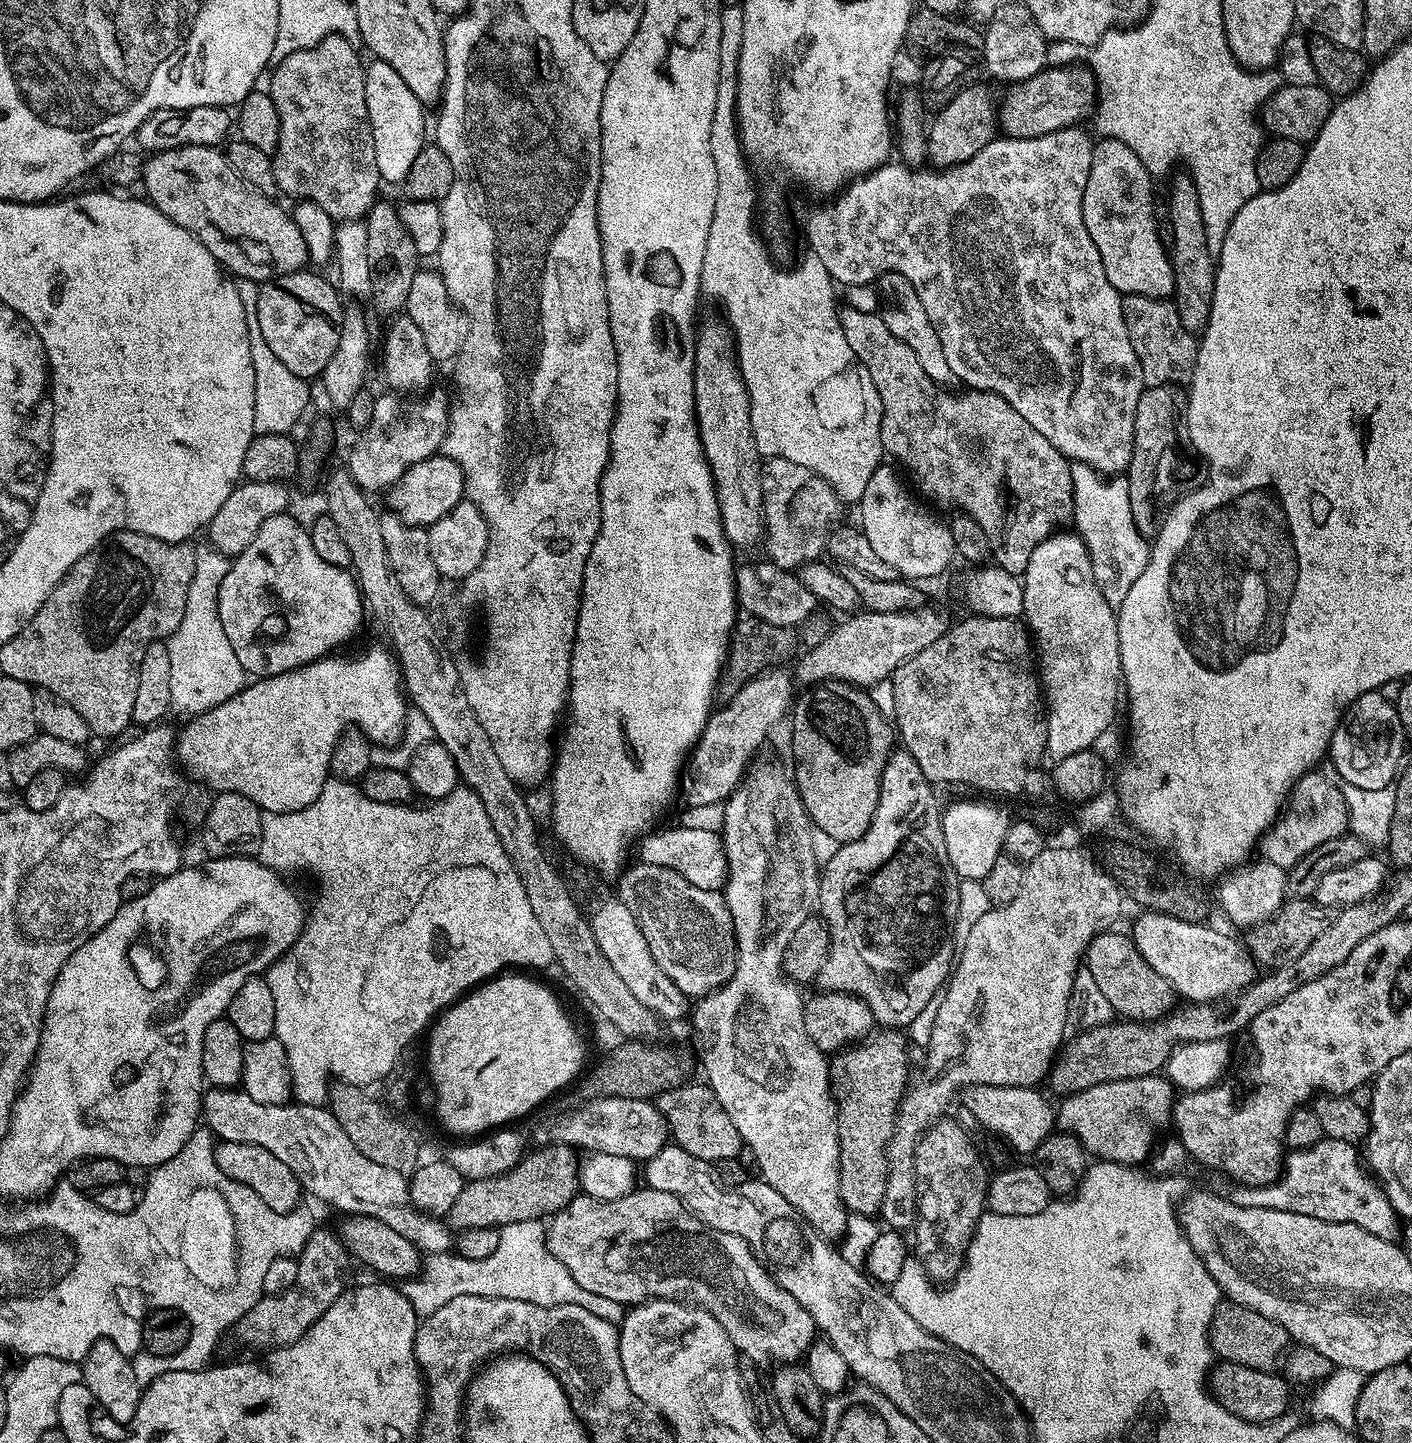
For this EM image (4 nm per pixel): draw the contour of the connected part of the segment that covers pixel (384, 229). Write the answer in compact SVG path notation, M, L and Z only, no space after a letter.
M377 199L366 217L367 257L372 275L370 302L383 318L401 313L408 305L411 283L419 269L420 257L398 214L398 208Z

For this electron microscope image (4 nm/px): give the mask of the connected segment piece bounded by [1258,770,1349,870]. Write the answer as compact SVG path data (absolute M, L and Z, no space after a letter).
M1313 770L1304 773L1296 781L1286 811L1277 816L1276 823L1260 837L1258 852L1274 866L1289 870L1315 847L1343 836L1348 831L1348 807L1339 783L1335 779L1327 780L1320 770Z

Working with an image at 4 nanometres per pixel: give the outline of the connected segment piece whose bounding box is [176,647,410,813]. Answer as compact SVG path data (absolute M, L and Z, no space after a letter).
M387 647L368 648L357 656L340 655L344 654L329 654L277 676L253 679L234 698L193 715L176 741L179 763L217 793L242 794L263 813L293 812L310 806L330 778L336 744L348 729L360 729L373 745L395 746L404 740L404 725L410 719L400 665Z

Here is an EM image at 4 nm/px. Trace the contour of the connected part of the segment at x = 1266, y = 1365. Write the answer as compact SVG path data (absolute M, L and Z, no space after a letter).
M1225 1303L1217 1308L1216 1317L1208 1327L1208 1340L1212 1351L1221 1361L1238 1366L1250 1366L1254 1370L1272 1372L1281 1363L1282 1357L1290 1347L1288 1331L1278 1322L1258 1314L1241 1304Z

